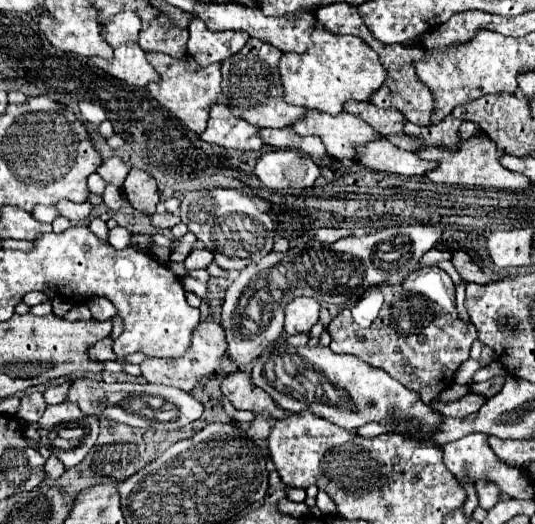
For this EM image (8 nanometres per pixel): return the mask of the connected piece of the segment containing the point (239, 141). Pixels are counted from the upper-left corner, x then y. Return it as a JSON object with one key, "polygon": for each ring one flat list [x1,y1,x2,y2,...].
{"polygon":[[214,105,210,109,208,127,200,135,200,139,228,149,260,151,264,147,264,141,260,139,258,131,260,131,258,127,248,125,244,119,234,117,226,105]]}

